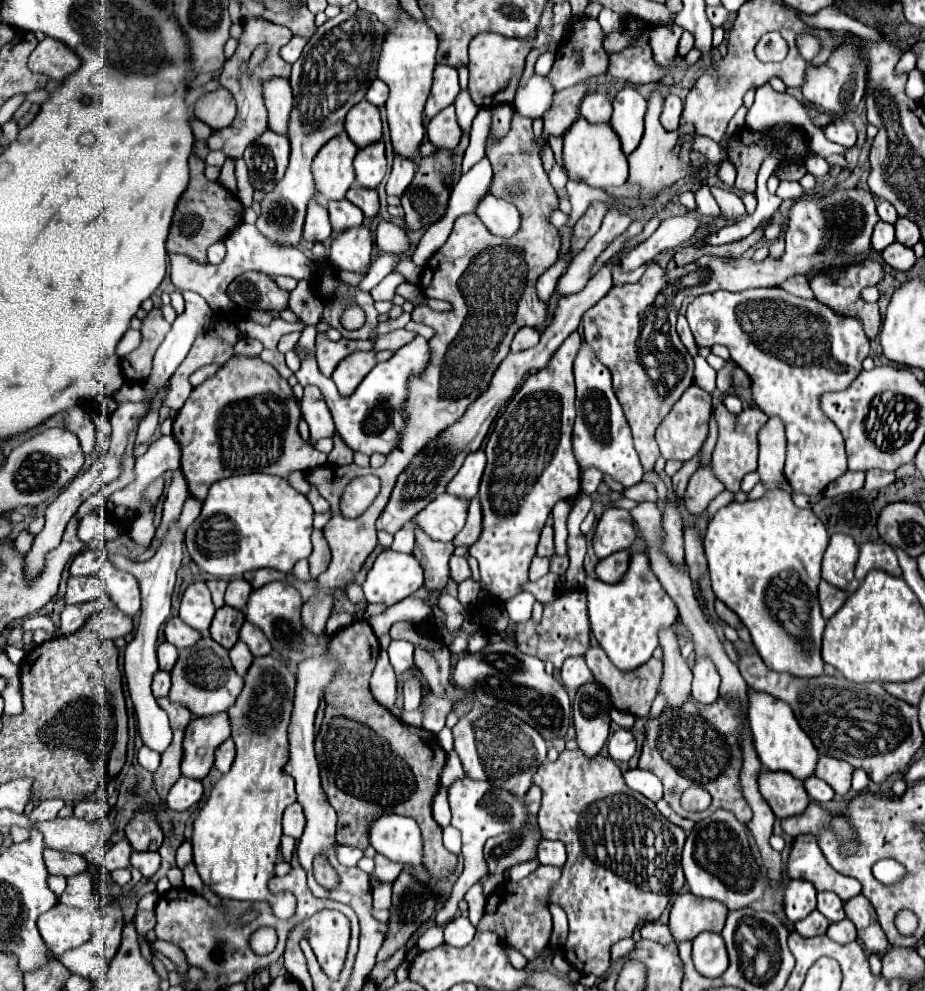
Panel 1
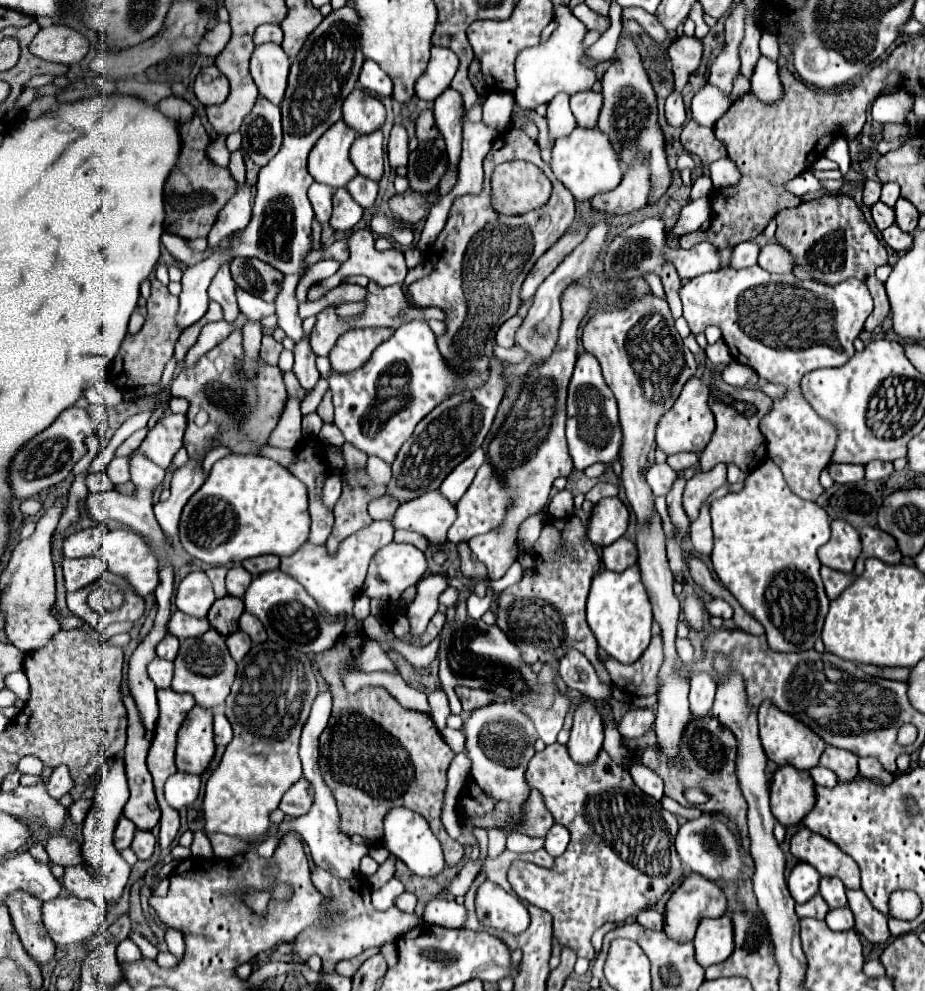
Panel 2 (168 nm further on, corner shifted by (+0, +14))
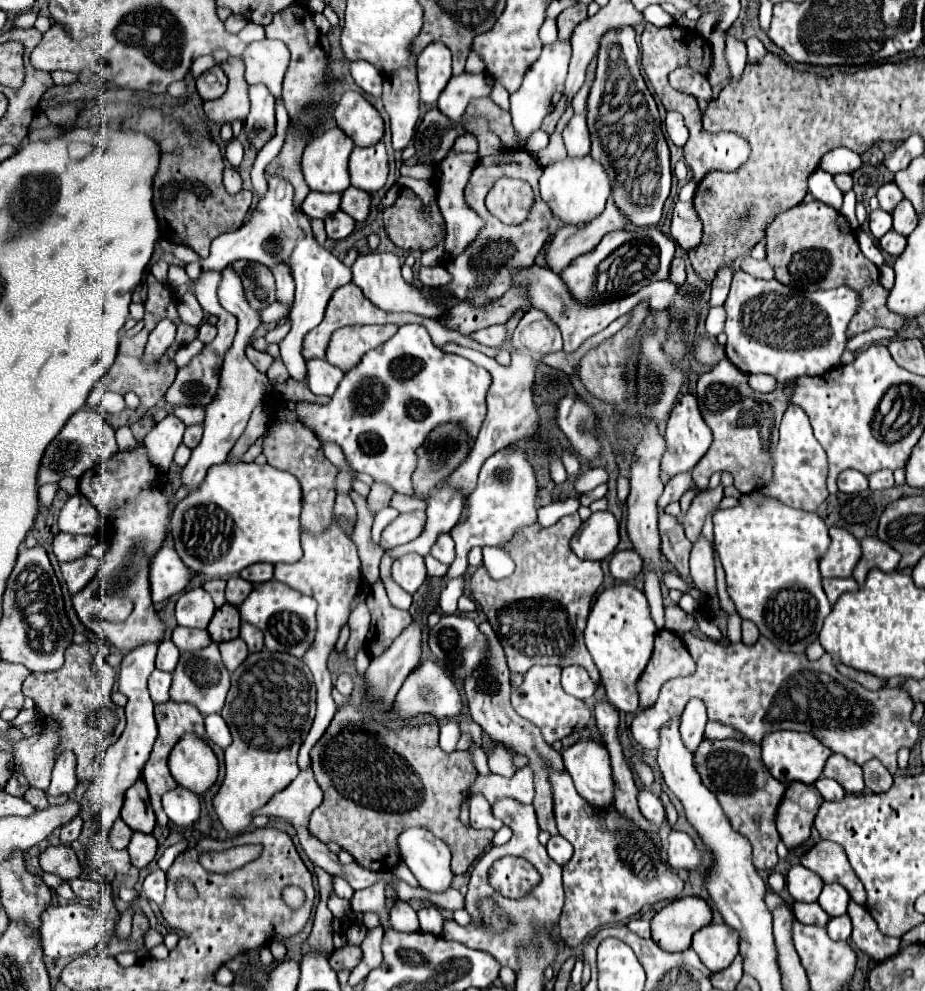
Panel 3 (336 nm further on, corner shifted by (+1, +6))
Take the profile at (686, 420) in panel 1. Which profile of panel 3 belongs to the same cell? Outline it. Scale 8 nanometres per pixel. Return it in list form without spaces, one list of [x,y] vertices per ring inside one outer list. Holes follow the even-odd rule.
[[[684,394],[678,398],[678,404],[672,408],[670,418],[666,422],[666,430],[664,430],[664,440],[666,440],[666,452],[662,456],[662,470],[668,476],[676,476],[680,472],[690,472],[698,460],[706,454],[706,450],[712,444],[712,432],[706,426],[704,418],[700,416],[698,410],[698,400],[694,394]]]

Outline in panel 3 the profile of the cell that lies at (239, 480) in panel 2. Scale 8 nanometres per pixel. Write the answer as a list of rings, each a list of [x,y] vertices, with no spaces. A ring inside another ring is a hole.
[[[224,462],[210,466],[206,480],[198,492],[188,494],[176,504],[172,512],[172,538],[178,556],[192,570],[210,578],[228,578],[238,574],[254,562],[298,562],[302,558],[300,548],[300,510],[302,490],[300,482],[290,474],[272,468],[270,464],[246,464],[246,462]]]

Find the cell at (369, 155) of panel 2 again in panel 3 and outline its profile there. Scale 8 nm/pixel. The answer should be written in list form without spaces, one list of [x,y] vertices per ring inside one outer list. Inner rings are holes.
[[[382,142],[368,148],[354,148],[350,154],[350,180],[352,186],[376,192],[384,188],[388,176],[388,156]]]

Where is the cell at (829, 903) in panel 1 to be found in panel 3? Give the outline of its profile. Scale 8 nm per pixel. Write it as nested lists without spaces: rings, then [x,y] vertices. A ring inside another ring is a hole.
[[[826,884],[822,888],[822,894],[818,898],[818,904],[826,910],[828,916],[842,916],[846,914],[846,908],[848,908],[848,902],[850,902],[850,896],[846,892],[844,886],[840,884]]]

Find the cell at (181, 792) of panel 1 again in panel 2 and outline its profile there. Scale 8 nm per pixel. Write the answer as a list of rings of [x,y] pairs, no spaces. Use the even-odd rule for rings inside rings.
[[[175,772],[167,782],[165,782],[165,798],[167,804],[171,804],[175,810],[189,806],[197,800],[199,796],[199,776],[187,774],[187,772]]]

